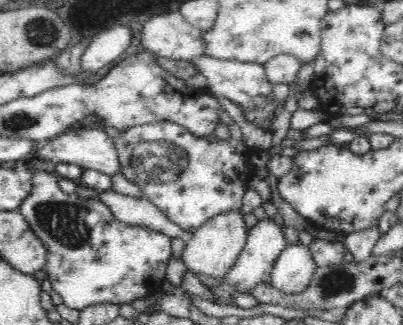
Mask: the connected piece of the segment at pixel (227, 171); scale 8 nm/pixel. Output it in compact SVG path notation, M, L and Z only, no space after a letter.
M156 121L128 128L113 138L113 142L119 156L121 173L135 182L142 189L142 196L155 204L168 219L189 233L193 233L213 216L240 211L247 185L257 171L250 164L250 156L262 152L258 148L250 148L244 140L219 140L216 134L210 134L206 138L188 135L183 124L172 121Z

